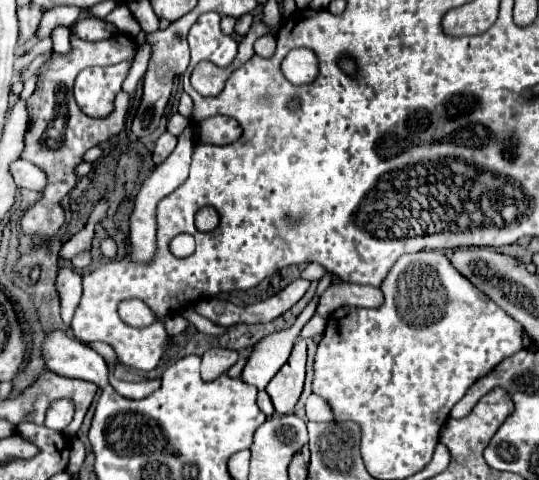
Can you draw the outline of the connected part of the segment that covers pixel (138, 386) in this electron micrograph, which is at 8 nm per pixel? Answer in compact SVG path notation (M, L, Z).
M150 379L150 381L140 381L140 383L126 383L126 381L114 381L112 387L126 399L144 399L148 397L154 389L160 387L158 379Z

